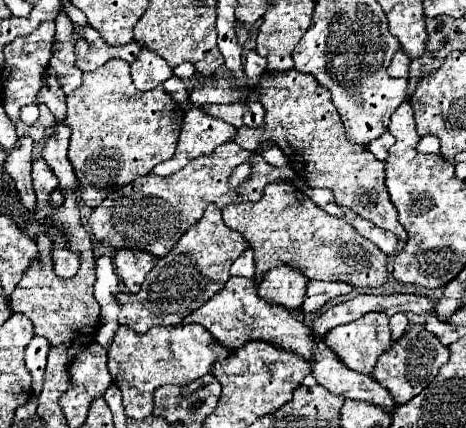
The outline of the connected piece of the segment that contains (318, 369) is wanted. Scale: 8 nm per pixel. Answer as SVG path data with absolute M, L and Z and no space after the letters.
M229 278L225 288L221 292L217 292L213 298L209 298L199 310L191 312L183 320L183 324L201 324L201 326L205 326L219 344L223 344L231 350L241 348L251 340L263 340L263 342L279 344L277 348L283 348L287 352L303 356L305 360L311 360L311 374L331 394L341 394L341 396L351 398L351 400L371 402L371 404L377 404L377 406L385 408L387 412L391 412L395 408L395 402L391 400L391 396L387 396L387 390L379 382L375 382L371 376L349 370L339 360L339 356L335 352L331 352L331 348L325 342L317 340L315 334L311 334L311 328L307 328L303 322L295 320L285 308L273 306L273 304L267 304L265 300L261 300L257 296L255 280Z

